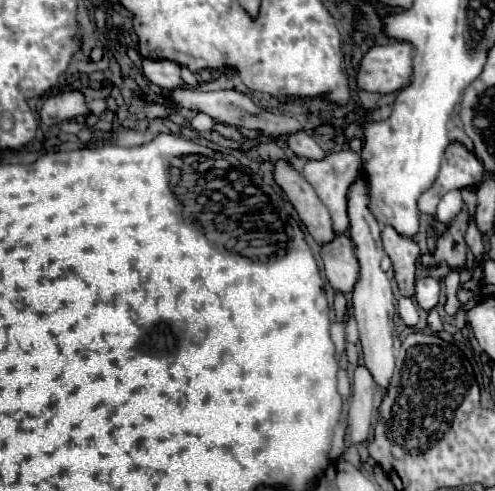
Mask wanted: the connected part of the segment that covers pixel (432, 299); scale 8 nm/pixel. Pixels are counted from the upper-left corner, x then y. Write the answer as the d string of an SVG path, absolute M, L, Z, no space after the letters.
M421 278L415 284L415 302L423 310L431 310L439 302L439 282L435 278Z

